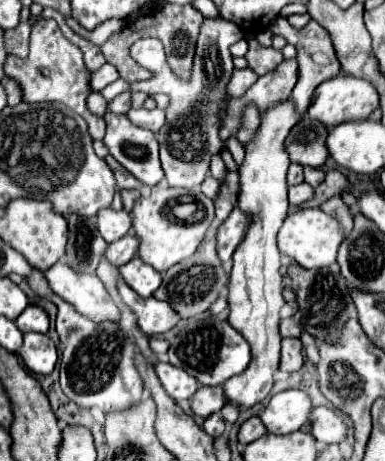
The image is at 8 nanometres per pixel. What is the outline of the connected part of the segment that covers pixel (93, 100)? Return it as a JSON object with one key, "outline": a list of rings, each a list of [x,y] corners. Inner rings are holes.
{"outline":[[[92,93],[90,97],[88,97],[88,109],[92,111],[92,113],[96,113],[96,115],[104,115],[106,113],[106,99],[100,95],[100,93]]]}

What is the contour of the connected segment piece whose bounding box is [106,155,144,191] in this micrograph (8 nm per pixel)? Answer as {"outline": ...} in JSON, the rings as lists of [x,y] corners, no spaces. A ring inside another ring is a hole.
{"outline":[[[106,157],[106,163],[110,165],[110,169],[114,171],[114,175],[116,175],[116,185],[118,185],[118,189],[122,191],[122,189],[142,189],[144,185],[140,183],[140,181],[136,181],[122,165],[118,165],[116,163],[116,159],[114,157]]]}

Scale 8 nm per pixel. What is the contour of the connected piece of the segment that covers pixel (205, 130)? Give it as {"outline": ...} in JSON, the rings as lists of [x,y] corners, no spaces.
{"outline":[[[222,17],[204,19],[202,35],[198,37],[192,75],[188,81],[176,75],[168,75],[164,47],[158,39],[146,37],[130,47],[132,59],[152,73],[148,81],[132,83],[132,91],[166,93],[170,97],[170,105],[166,107],[166,121],[158,131],[160,161],[170,187],[182,187],[182,189],[200,187],[210,171],[210,159],[214,155],[220,155],[220,151],[224,149],[224,141],[218,135],[222,127],[220,111],[224,109],[224,101],[228,99],[226,85],[230,83],[234,71],[230,45],[240,39],[244,39],[244,33],[236,23],[230,23]]]}

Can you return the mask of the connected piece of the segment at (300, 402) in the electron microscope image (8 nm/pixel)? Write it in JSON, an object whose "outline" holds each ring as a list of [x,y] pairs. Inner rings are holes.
{"outline":[[[290,389],[272,395],[264,413],[260,415],[270,433],[292,433],[302,429],[312,413],[310,397],[300,389]]]}

